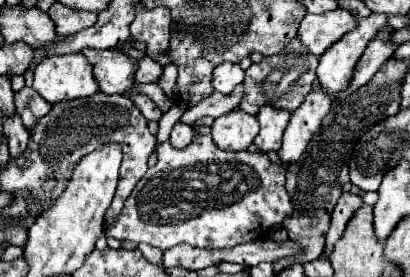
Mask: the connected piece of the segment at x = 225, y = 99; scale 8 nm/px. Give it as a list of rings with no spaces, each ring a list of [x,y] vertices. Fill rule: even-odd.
[[[239,84],[231,94],[221,94],[221,92],[213,92],[211,96],[207,96],[205,100],[201,100],[197,106],[191,106],[185,110],[185,114],[181,116],[179,122],[191,122],[195,124],[199,118],[203,116],[211,116],[211,118],[219,118],[231,110],[237,108],[239,100],[243,94],[243,84]]]

